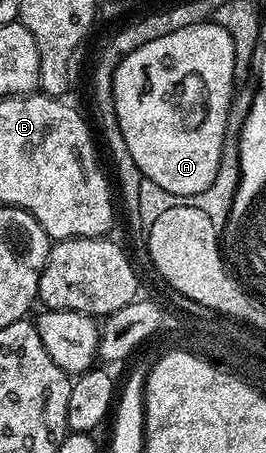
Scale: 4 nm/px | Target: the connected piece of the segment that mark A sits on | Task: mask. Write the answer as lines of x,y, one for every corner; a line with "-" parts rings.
212,20
190,23
176,32
141,44
120,60
112,80
116,120
128,152
145,181
155,182
160,188
180,197
204,192
213,184
220,168
222,150
228,146
226,129
231,125
228,114
236,89
235,64
232,36

